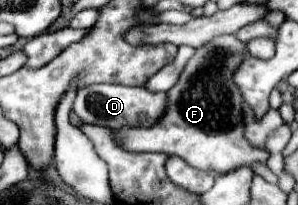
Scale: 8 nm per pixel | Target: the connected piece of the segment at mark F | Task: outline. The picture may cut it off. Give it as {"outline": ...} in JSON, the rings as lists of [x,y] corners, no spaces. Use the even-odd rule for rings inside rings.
{"outline":[[[221,35],[205,47],[199,47],[189,59],[177,85],[169,89],[169,107],[159,123],[147,129],[123,127],[121,131],[115,131],[117,141],[129,151],[177,155],[197,169],[215,173],[231,171],[233,167],[241,167],[241,163],[247,167],[255,161],[265,163],[269,153],[265,149],[257,151],[255,147],[249,147],[249,141],[245,141],[245,121],[241,119],[245,103],[231,79],[235,67],[245,55],[245,43],[241,43],[235,35]]]}

